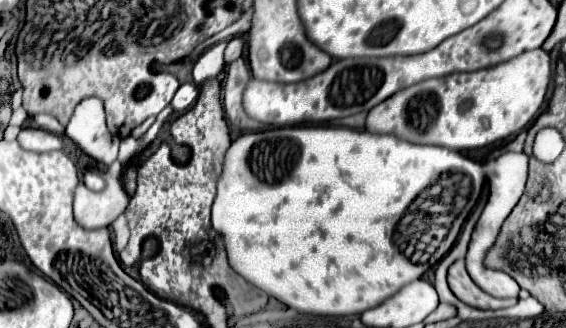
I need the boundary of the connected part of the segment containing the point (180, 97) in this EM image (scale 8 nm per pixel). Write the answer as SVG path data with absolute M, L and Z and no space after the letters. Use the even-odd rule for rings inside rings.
M181 84L181 88L175 92L173 100L171 100L171 108L173 112L181 112L187 110L197 98L197 86L195 84Z

